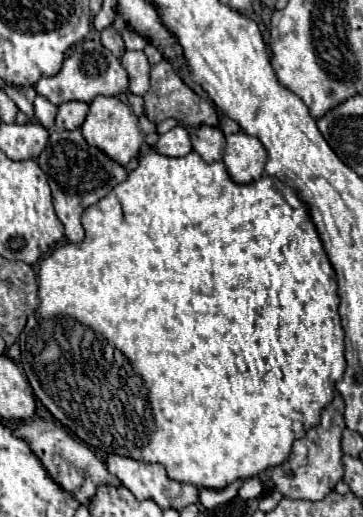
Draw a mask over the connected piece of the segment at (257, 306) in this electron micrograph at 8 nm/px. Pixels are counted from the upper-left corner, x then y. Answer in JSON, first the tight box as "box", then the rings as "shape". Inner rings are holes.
{"box":[18,149,346,489],"shape":[[[152,149],[140,157],[138,167],[128,173],[126,181],[118,183],[106,197],[82,213],[82,225],[86,231],[82,243],[54,247],[40,263],[40,307],[34,313],[36,319],[28,319],[18,341],[22,351],[20,363],[42,405],[90,447],[108,455],[116,453],[144,463],[160,463],[166,467],[170,479],[194,487],[224,489],[240,477],[256,477],[286,461],[294,439],[303,438],[310,427],[318,425],[320,411],[332,401],[334,383],[342,379],[346,367],[334,269],[308,215],[308,207],[296,189],[270,175],[238,185],[228,177],[222,161],[204,163],[194,151],[186,157],[166,157]],[[296,422],[304,425],[304,431],[292,431]]]}

